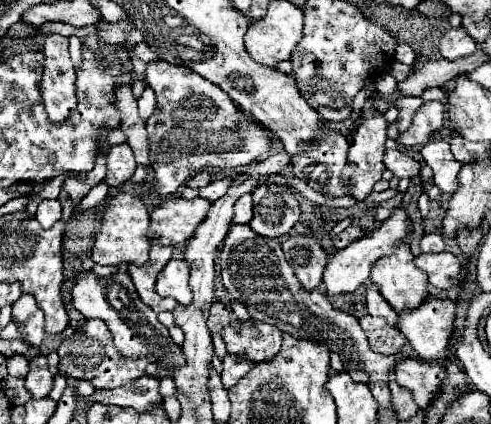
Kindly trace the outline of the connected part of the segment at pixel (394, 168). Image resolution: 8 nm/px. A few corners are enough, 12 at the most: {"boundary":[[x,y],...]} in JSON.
{"boundary":[[386,150],[384,164],[398,178],[412,178],[420,162]]}

